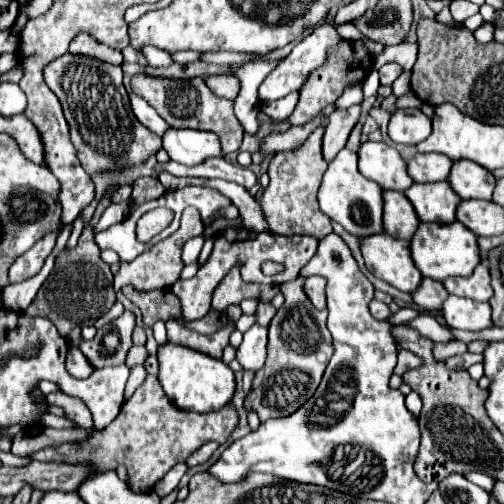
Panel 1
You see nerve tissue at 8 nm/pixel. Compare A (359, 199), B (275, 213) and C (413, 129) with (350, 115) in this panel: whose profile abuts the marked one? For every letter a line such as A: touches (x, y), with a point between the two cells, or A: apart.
A: touches (337, 154)
B: touches (320, 146)
C: apart

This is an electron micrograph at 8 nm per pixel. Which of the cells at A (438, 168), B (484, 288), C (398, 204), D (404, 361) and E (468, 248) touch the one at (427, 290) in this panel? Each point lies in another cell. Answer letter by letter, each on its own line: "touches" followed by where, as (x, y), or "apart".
A: apart
B: touches (444, 288)
C: apart
D: apart
E: touches (432, 279)

